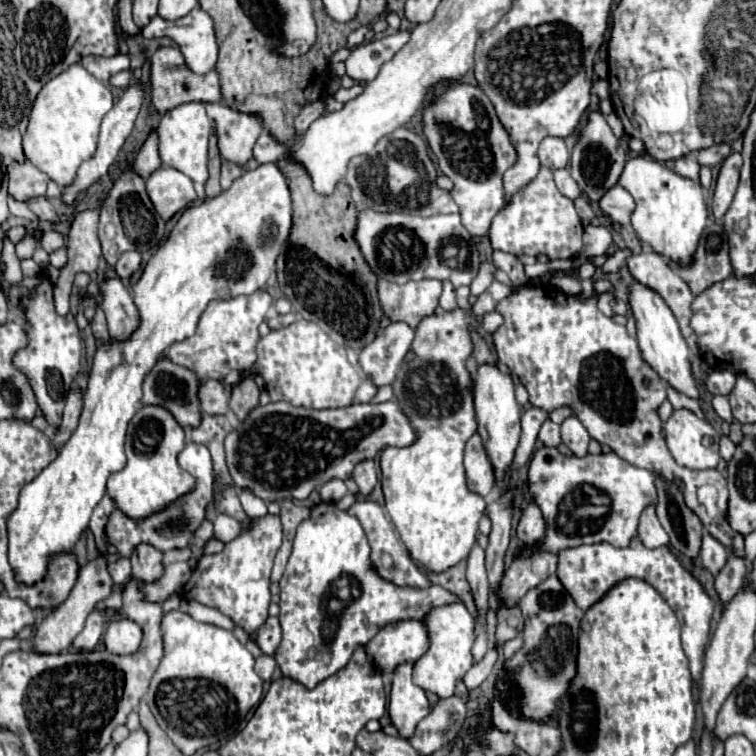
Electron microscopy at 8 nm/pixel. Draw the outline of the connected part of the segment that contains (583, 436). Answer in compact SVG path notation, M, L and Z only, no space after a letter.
M571 415L561 423L561 439L563 443L573 451L573 455L577 457L585 457L587 455L587 445L589 445L589 433L583 427L583 423Z

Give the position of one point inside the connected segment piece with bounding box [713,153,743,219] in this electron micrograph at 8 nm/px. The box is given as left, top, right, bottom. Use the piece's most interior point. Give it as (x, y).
(728, 178)

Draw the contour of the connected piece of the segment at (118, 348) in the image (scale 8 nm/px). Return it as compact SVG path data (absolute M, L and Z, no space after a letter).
M263 163L257 169L247 171L239 179L235 179L235 183L221 195L185 209L169 239L149 259L141 279L133 285L135 305L141 315L141 327L131 335L129 341L111 341L109 345L101 345L97 349L89 375L89 387L83 393L83 411L77 429L63 445L59 455L21 489L19 507L7 519L9 563L15 571L17 583L35 585L37 581L43 581L47 567L57 553L73 553L75 543L89 525L93 507L105 495L107 477L125 467L125 431L141 401L141 385L145 375L157 363L159 355L165 355L171 343L183 341L195 333L199 317L209 301L251 295L267 283L271 271L275 269L275 259L289 237L291 225L291 191L277 163Z

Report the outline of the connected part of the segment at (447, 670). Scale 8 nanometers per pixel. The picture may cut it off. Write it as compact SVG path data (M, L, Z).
M451 603L451 607L435 607L427 619L427 635L431 639L427 653L413 665L413 679L419 687L425 691L437 693L439 697L451 697L455 695L455 681L463 679L465 671L471 667L473 657L471 657L471 645L473 645L473 629L475 629L475 619L473 615L465 609L461 603Z

